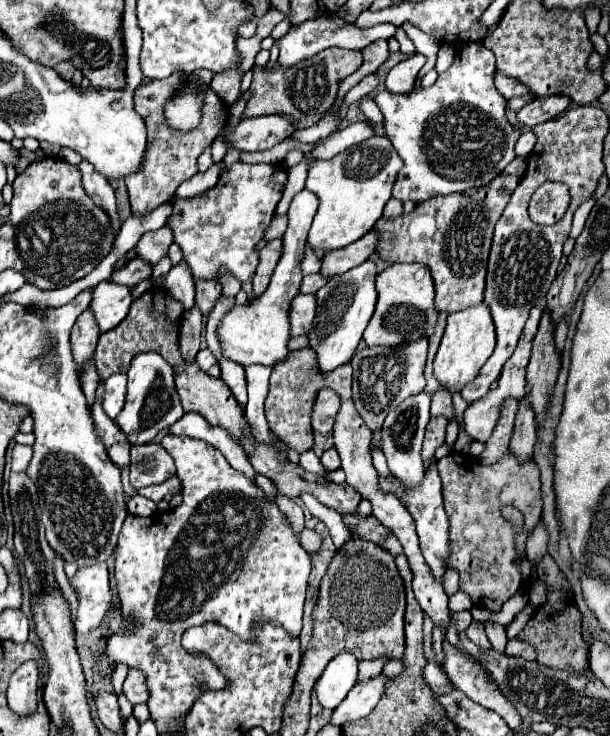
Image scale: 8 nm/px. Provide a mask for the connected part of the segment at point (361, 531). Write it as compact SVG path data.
M342 516L342 520L344 520L346 528L350 530L350 534L356 532L360 538L372 540L372 542L376 542L376 544L382 544L384 538L390 534L390 532L386 532L386 528L382 528L382 526L378 524L378 520L374 520L372 516L368 516L368 518Z

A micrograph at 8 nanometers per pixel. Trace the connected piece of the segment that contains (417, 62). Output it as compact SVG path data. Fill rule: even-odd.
M414 54L406 60L402 60L400 64L396 64L388 76L386 76L386 88L390 92L398 92L398 94L408 94L414 88L416 82L416 74L418 68L422 68L426 62L426 58L422 54Z

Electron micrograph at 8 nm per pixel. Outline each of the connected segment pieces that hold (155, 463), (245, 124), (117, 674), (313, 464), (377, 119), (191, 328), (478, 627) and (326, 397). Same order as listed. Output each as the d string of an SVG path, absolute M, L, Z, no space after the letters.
M150 442L142 446L132 446L130 484L136 490L152 484L162 484L172 474L176 474L174 460L160 444Z
M258 116L254 120L240 120L226 136L226 144L228 148L244 152L270 150L292 132L294 126L288 120L282 120L282 116Z
M118 662L112 676L111 676L111 684L116 694L123 692L123 683L128 675L129 667L122 663Z
M310 450L310 452L304 452L300 456L300 466L306 470L306 472L312 472L312 474L324 474L324 468L318 460L318 456Z
M364 99L360 103L360 109L364 115L375 124L384 126L383 115L376 103L371 99Z
M194 306L184 312L180 326L180 350L184 358L194 358L200 350L200 334L202 334L202 312Z
M472 622L472 624L468 626L466 634L468 634L468 638L470 638L474 644L478 644L482 650L490 650L490 640L488 640L488 636L486 636L486 632L484 632L484 624L482 624L482 622Z
M322 388L318 392L318 396L314 400L314 408L312 408L312 428L314 428L314 432L330 434L338 408L340 408L338 394L334 390Z

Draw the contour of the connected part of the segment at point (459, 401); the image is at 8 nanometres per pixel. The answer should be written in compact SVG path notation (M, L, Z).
M455 393L452 396L453 406L455 409L455 414L457 417L457 421L459 423L460 429L464 429L464 423L463 423L463 413L468 407L469 403L466 402L462 397L460 393Z

